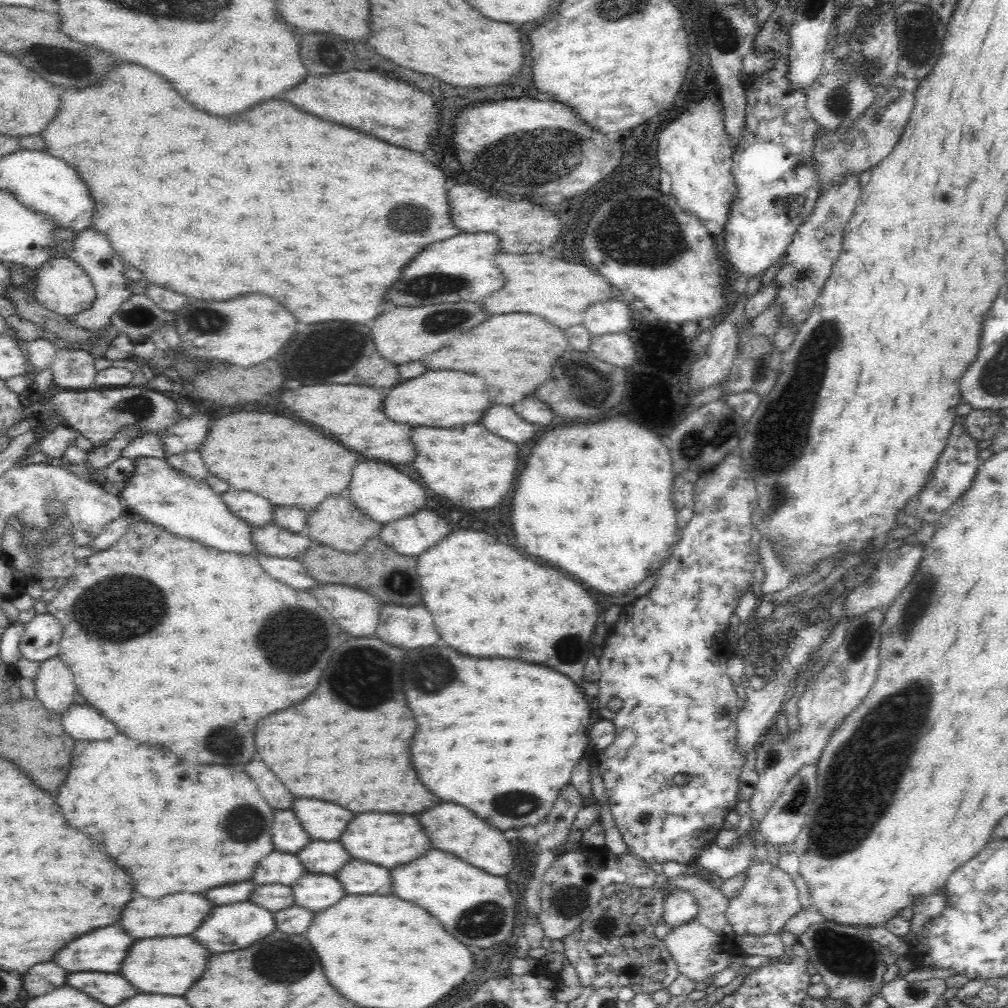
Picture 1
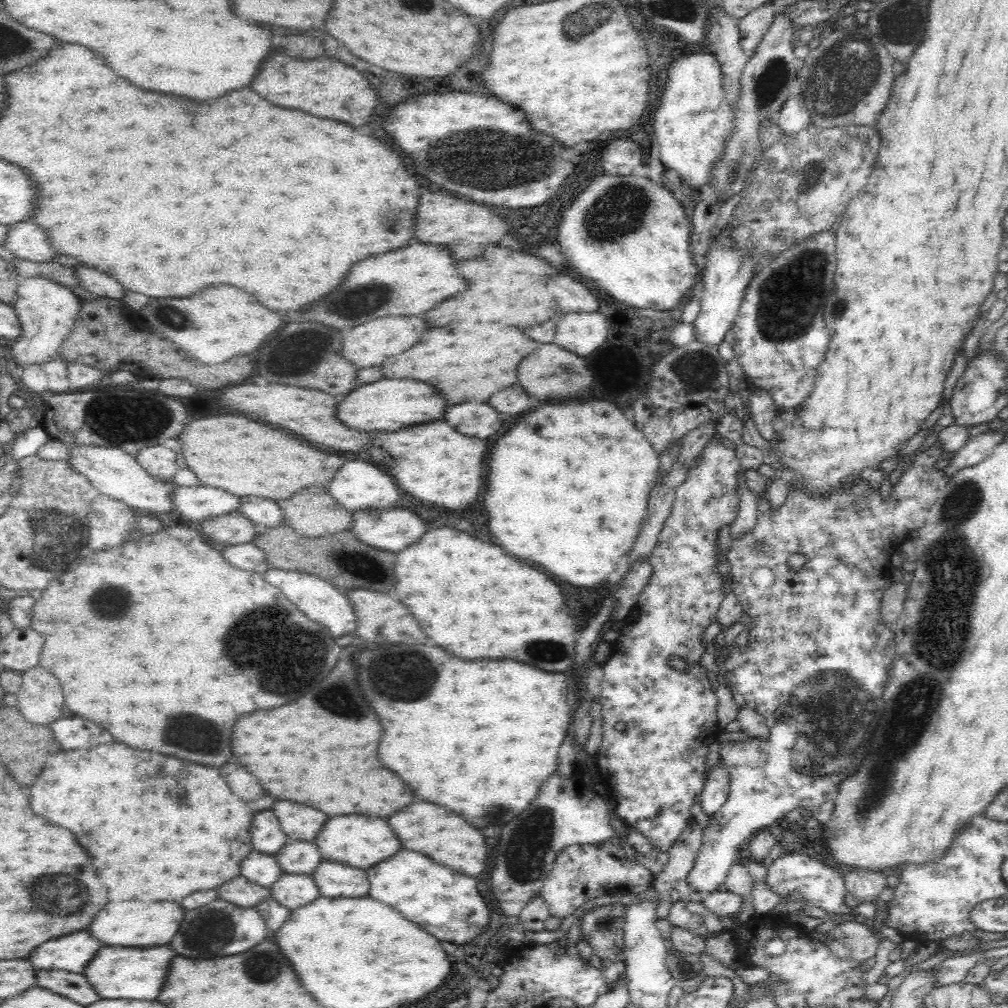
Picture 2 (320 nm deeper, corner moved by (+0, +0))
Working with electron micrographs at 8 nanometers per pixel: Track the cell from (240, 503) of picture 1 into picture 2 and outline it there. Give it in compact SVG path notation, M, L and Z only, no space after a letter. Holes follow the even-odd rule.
M173 486L170 492L172 518L184 518L198 524L228 512L236 512L240 498L224 490L206 486Z

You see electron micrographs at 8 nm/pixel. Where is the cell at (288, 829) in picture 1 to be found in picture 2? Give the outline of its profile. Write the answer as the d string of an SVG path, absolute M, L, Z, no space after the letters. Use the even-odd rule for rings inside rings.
M258 812L254 814L250 826L248 826L252 850L262 854L274 855L284 844L289 842L280 829L278 817L274 812Z

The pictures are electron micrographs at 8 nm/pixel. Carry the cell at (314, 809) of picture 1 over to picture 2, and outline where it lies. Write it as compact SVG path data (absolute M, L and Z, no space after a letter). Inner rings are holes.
M286 800L274 802L272 810L278 817L280 829L289 842L313 841L316 834L320 832L322 824L328 820L328 816L322 814L320 810L296 802L286 802Z

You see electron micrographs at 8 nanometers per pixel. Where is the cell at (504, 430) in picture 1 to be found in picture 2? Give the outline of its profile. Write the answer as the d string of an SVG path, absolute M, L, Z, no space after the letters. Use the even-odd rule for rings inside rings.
M474 402L450 406L444 414L444 420L460 434L476 436L480 440L490 438L502 426L498 420L498 412L494 408L490 408L488 404L474 404Z

